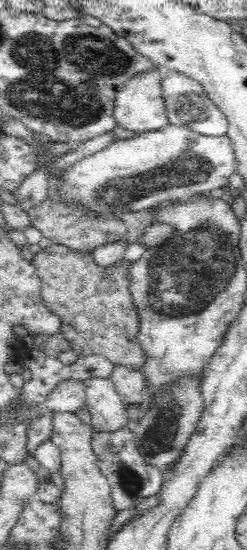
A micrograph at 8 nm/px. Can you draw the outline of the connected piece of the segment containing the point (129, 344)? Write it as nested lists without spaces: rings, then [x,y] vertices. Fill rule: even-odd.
[[[49,244],[32,259],[41,278],[44,304],[62,321],[60,334],[81,357],[101,355],[113,364],[123,364],[143,373],[144,352],[139,344],[139,312],[128,288],[131,262],[121,258],[109,267],[97,265],[89,252]]]

